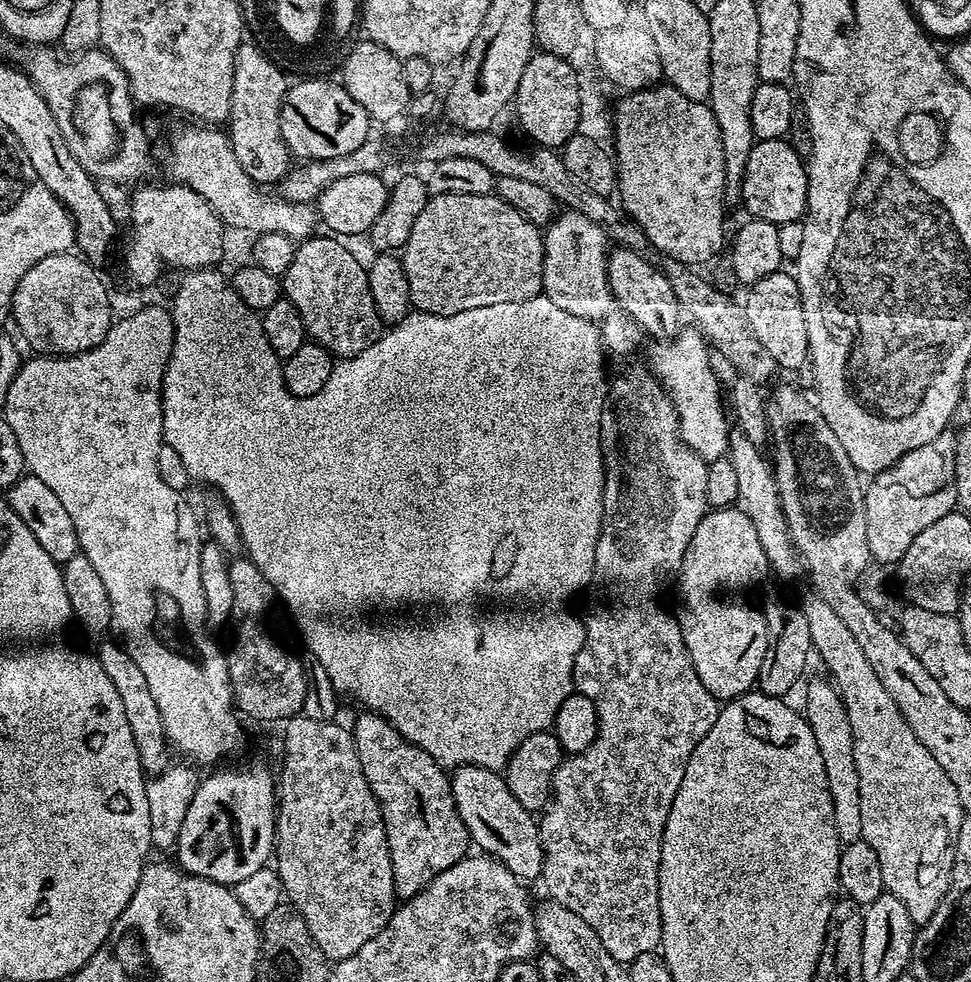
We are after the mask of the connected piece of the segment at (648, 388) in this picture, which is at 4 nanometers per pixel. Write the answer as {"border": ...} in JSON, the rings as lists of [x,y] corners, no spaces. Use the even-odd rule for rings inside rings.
{"border":[[[640,368],[633,370],[629,376],[620,376],[610,384],[610,399],[600,416],[600,452],[604,455],[604,493],[602,494],[602,522],[594,554],[592,567],[592,582],[588,596],[588,617],[583,617],[584,641],[582,650],[578,650],[578,658],[574,658],[572,683],[575,691],[581,692],[590,702],[594,702],[594,710],[598,710],[598,734],[594,742],[584,752],[573,752],[567,758],[561,759],[558,770],[552,779],[552,795],[546,805],[546,811],[539,817],[538,831],[542,850],[544,851],[544,870],[542,884],[548,887],[548,892],[555,903],[566,906],[578,914],[578,918],[590,922],[594,934],[602,938],[602,946],[610,950],[610,954],[625,966],[632,963],[638,954],[656,952],[660,947],[662,934],[662,914],[660,913],[660,859],[662,858],[662,834],[666,830],[666,818],[670,814],[670,806],[674,802],[674,794],[678,794],[678,786],[682,786],[682,778],[686,774],[686,762],[690,762],[690,754],[694,754],[694,746],[706,738],[710,726],[718,718],[722,704],[717,700],[694,670],[690,662],[690,654],[686,644],[682,642],[680,627],[671,611],[664,612],[660,605],[660,595],[664,587],[679,573],[686,550],[690,546],[690,538],[694,538],[694,530],[698,530],[698,522],[702,522],[705,512],[710,505],[706,498],[706,474],[708,464],[698,453],[689,448],[680,436],[680,423],[676,407],[672,405],[672,397],[661,386],[659,380],[651,371]]]}

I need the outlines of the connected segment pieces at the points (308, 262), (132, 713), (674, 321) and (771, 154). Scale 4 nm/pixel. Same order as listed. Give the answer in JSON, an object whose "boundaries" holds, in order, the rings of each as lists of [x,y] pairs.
{"boundaries":[[[[317,234],[299,241],[294,262],[290,262],[290,270],[286,270],[286,274],[282,277],[283,299],[290,301],[294,310],[302,314],[305,333],[336,358],[362,354],[362,350],[378,342],[382,331],[380,315],[374,306],[374,298],[370,298],[368,269],[363,263],[360,265],[359,258],[344,244],[347,243],[328,234]]],[[[119,643],[104,644],[94,652],[97,662],[106,670],[106,678],[118,690],[118,698],[122,698],[122,710],[126,710],[126,722],[130,722],[130,734],[134,734],[134,746],[138,746],[138,758],[145,773],[160,772],[169,767],[168,752],[170,745],[164,737],[164,727],[158,706],[150,695],[150,686],[146,686],[146,678],[142,678],[142,670],[134,663],[134,658],[126,654],[126,650]]],[[[616,246],[608,254],[608,281],[614,298],[618,298],[618,306],[640,329],[641,333],[653,336],[653,341],[668,342],[681,331],[680,316],[682,309],[680,299],[676,297],[674,286],[657,270],[647,255],[629,248]]],[[[787,139],[757,140],[750,150],[750,162],[746,162],[746,174],[740,191],[740,204],[754,220],[765,220],[777,226],[794,222],[803,217],[808,206],[808,169],[805,161],[796,153]]]]}

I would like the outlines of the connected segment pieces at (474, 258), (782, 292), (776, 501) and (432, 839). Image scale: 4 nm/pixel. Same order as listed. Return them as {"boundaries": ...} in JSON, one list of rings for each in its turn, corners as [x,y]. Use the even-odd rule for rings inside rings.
{"boundaries":[[[[495,194],[429,195],[402,249],[412,308],[439,316],[541,295],[543,257],[541,229]]],[[[781,270],[762,278],[757,284],[751,285],[747,289],[748,300],[743,301],[746,310],[746,318],[750,318],[750,327],[754,329],[754,335],[758,342],[762,342],[762,347],[774,358],[777,369],[800,368],[809,363],[808,335],[806,334],[806,314],[802,310],[802,298],[798,290],[798,282],[791,271]]],[[[738,426],[729,431],[726,459],[734,466],[734,475],[738,481],[736,495],[738,507],[754,525],[754,530],[758,534],[758,543],[762,546],[762,554],[766,554],[768,559],[771,575],[776,575],[780,580],[792,580],[802,572],[802,561],[790,538],[773,465],[765,455],[764,457],[762,455],[764,455],[762,450],[754,446]]],[[[367,710],[361,713],[350,724],[350,731],[358,750],[358,762],[362,762],[362,774],[366,774],[366,782],[370,782],[370,790],[380,803],[394,874],[394,890],[401,901],[406,901],[442,874],[442,870],[450,870],[450,866],[469,855],[468,831],[456,809],[449,773],[440,767],[440,763],[426,754],[426,750],[411,744],[386,717]]]]}

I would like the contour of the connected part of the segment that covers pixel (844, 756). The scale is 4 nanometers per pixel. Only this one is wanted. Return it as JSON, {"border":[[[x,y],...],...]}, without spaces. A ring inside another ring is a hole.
{"border":[[[818,678],[809,684],[802,710],[814,732],[819,754],[826,767],[827,785],[831,801],[834,802],[835,828],[843,845],[852,844],[860,839],[862,830],[861,790],[858,788],[858,770],[854,764],[853,734],[839,692],[831,681],[824,680]]]}

